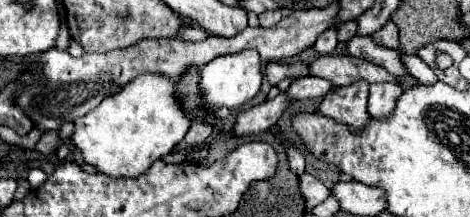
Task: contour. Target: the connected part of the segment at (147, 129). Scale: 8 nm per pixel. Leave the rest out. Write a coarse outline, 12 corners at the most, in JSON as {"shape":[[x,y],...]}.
{"shape":[[140,74],[74,122],[84,160],[134,178],[184,140],[176,80]]}

